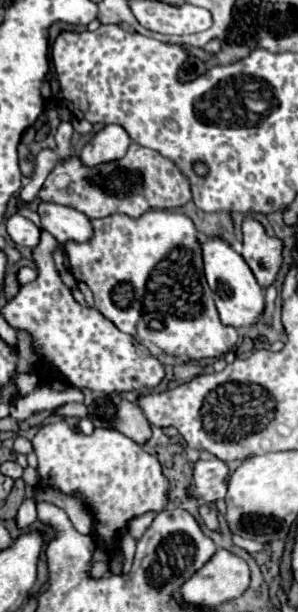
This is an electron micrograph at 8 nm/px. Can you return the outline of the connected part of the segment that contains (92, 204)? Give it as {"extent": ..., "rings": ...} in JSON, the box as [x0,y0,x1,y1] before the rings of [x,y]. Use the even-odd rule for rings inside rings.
{"extent":[38,143,192,217],"rings":[[[132,143],[122,159],[100,167],[84,167],[78,157],[68,159],[68,163],[58,163],[38,195],[42,201],[74,207],[86,217],[106,217],[114,213],[140,217],[150,209],[176,209],[192,199],[190,183],[178,167],[158,151],[138,143]]]}

